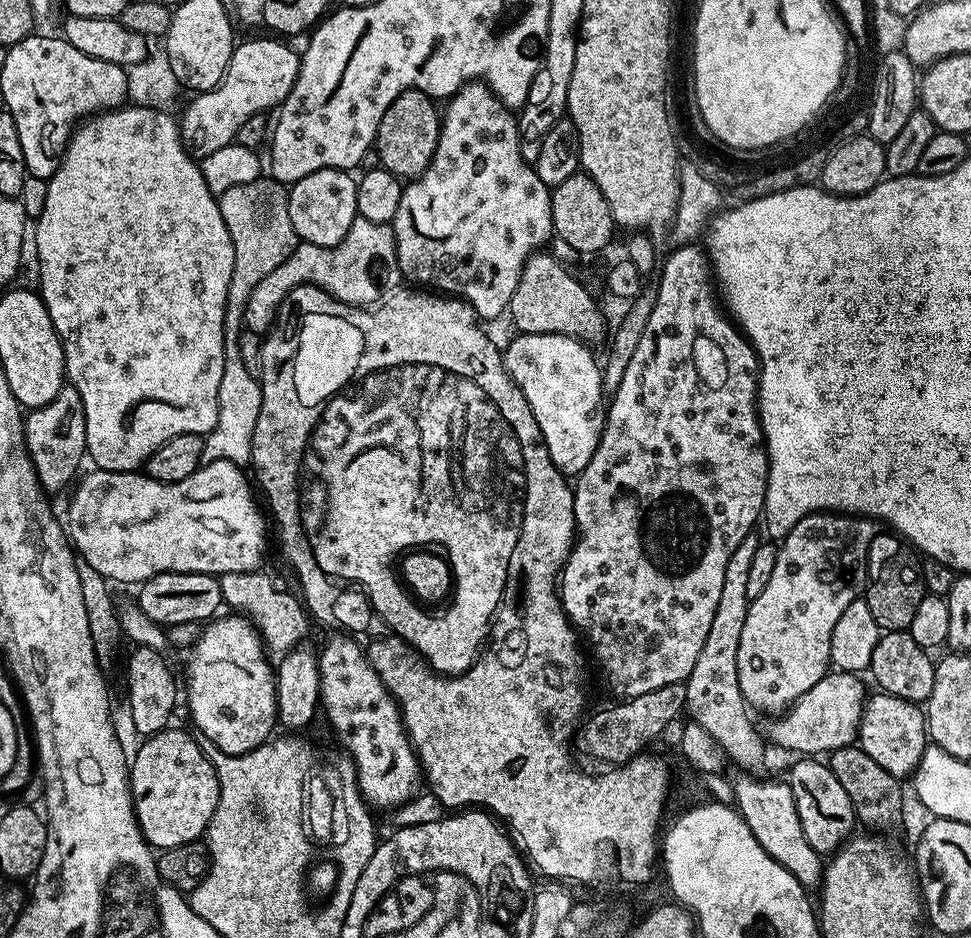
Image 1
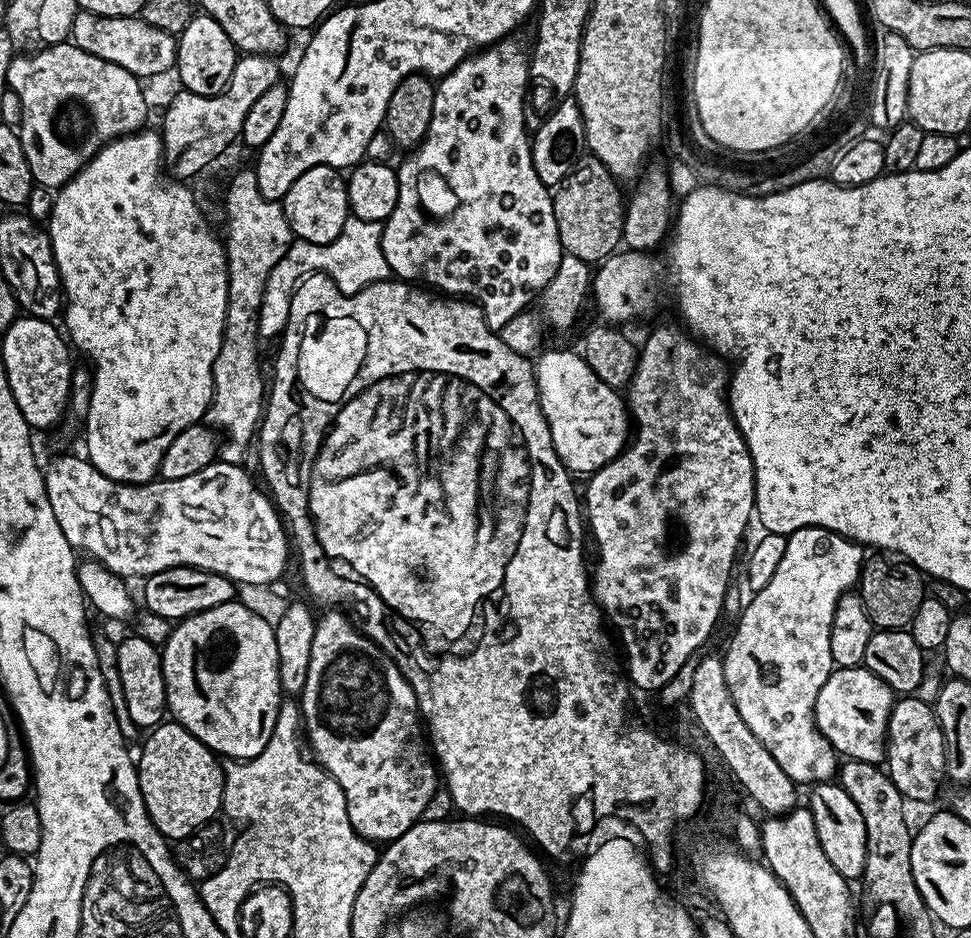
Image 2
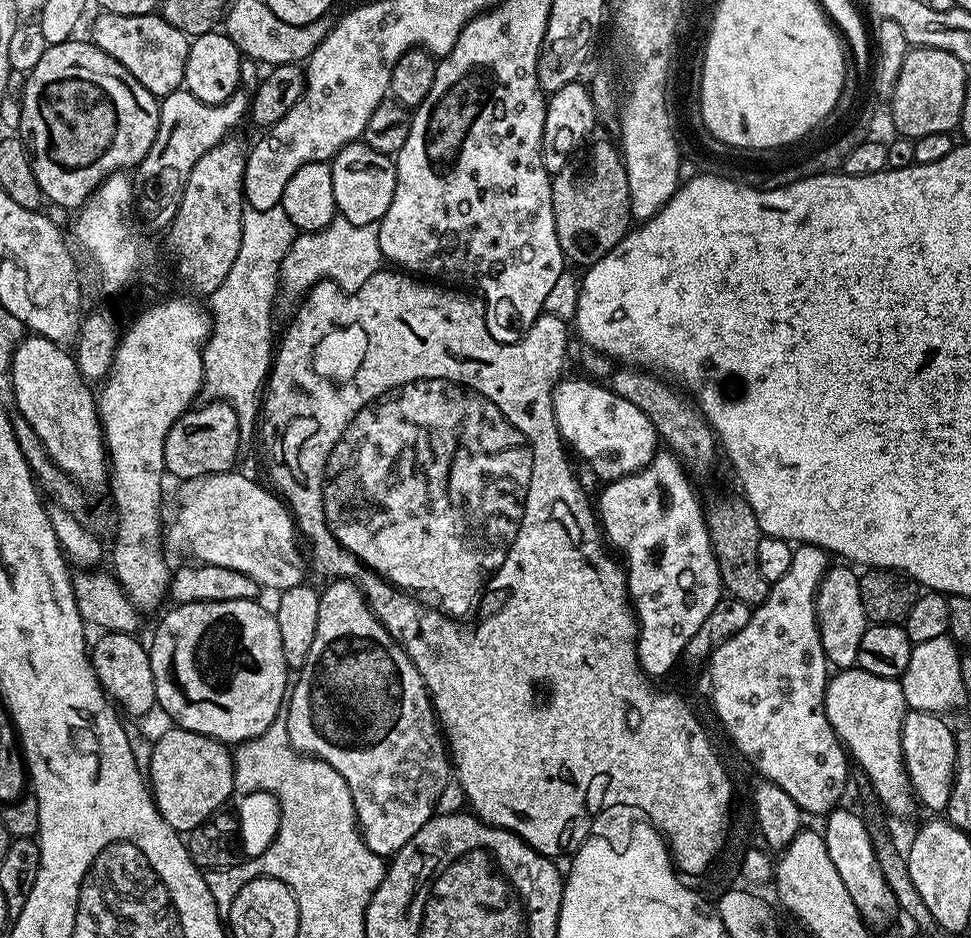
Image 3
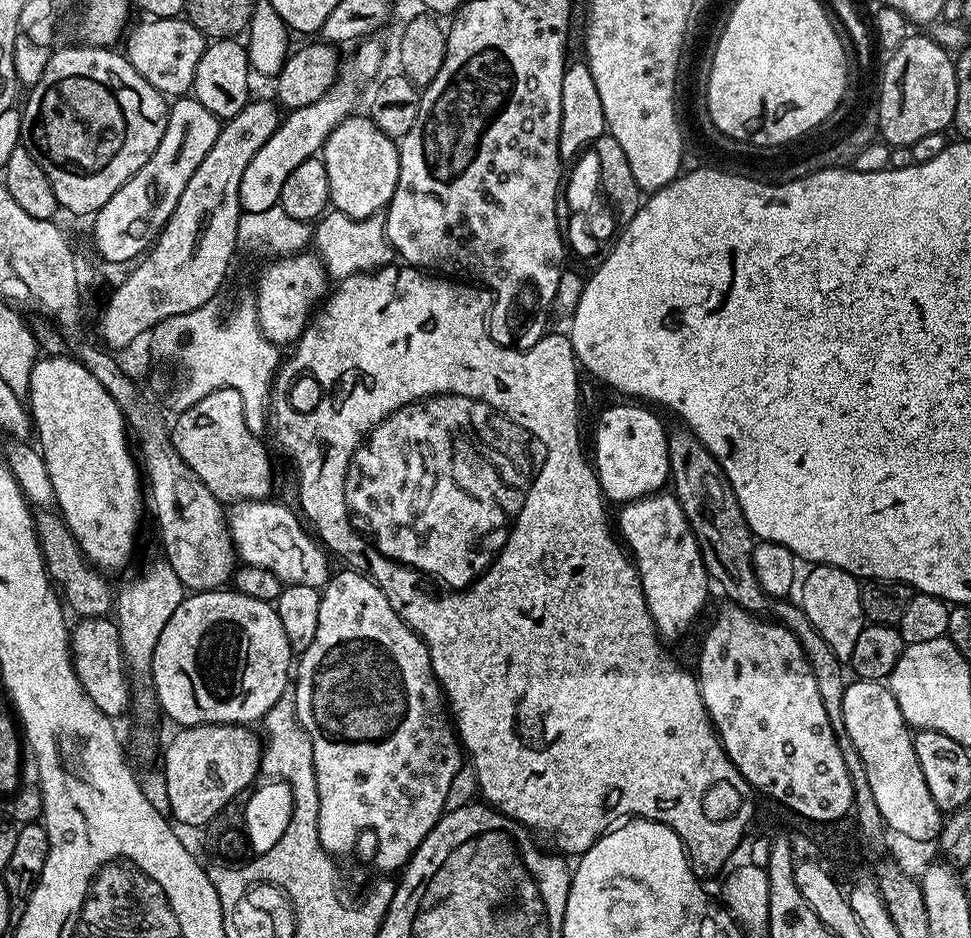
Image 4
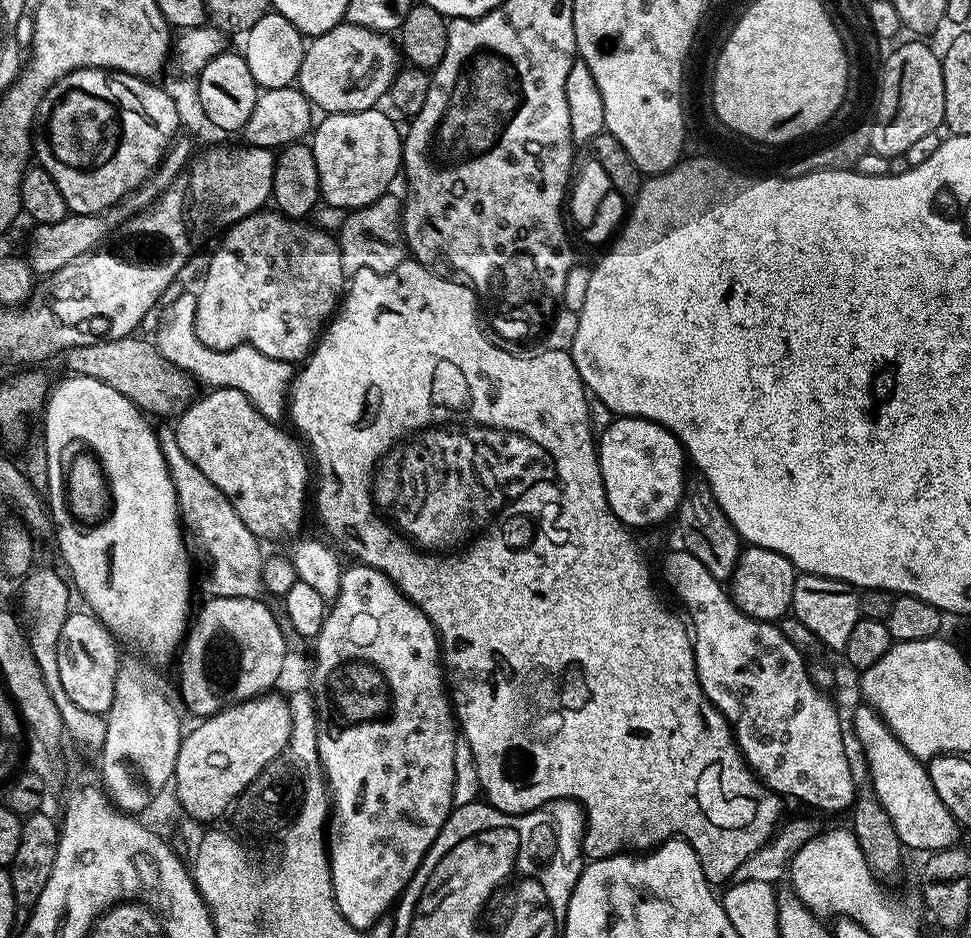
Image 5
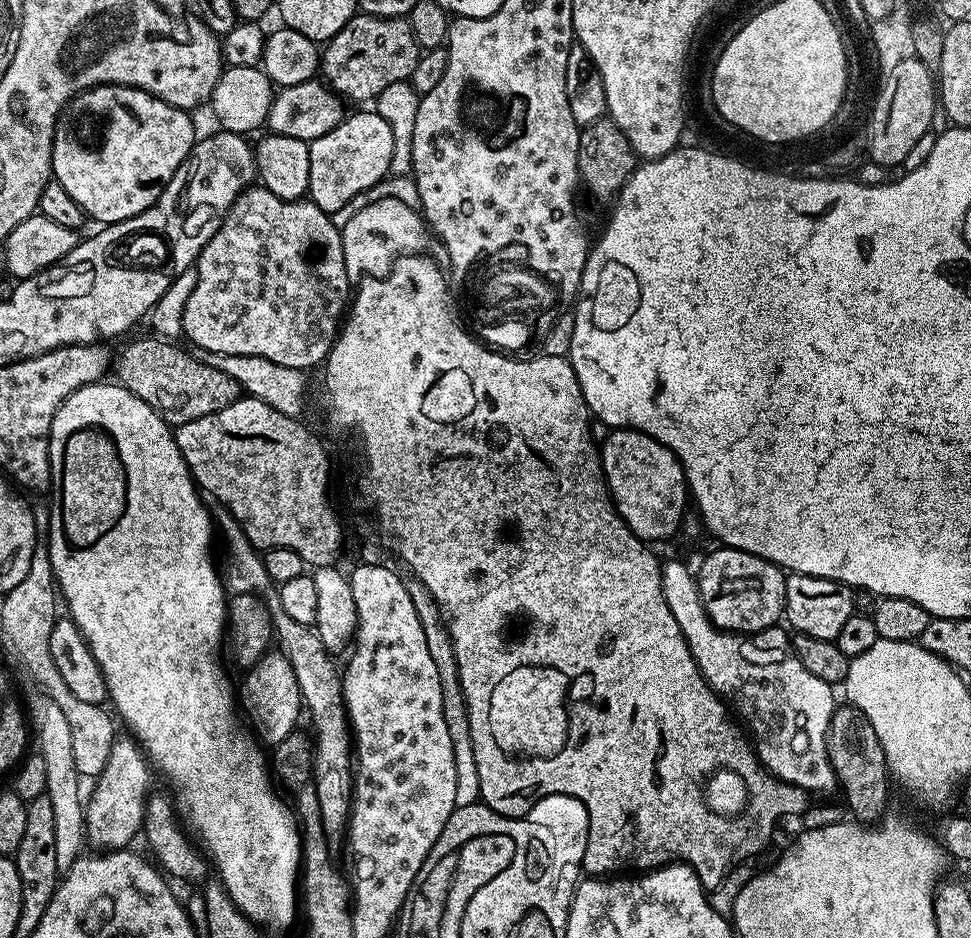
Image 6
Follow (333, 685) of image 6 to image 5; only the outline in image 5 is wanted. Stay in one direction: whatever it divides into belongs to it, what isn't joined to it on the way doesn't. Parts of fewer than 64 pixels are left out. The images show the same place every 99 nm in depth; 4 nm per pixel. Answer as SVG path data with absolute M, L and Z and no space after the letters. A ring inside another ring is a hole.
M160 426L157 429L157 436L159 448L162 450L175 488L181 525L190 531L191 537L193 534L194 542L208 566L207 574L201 580L199 577L199 591L201 588L210 598L263 599L266 593L265 584L262 582L262 566L266 554L260 546L261 539L249 530L238 512L234 510L234 506L231 506L230 500L222 494L222 490L219 490L218 486L214 485L214 482L211 482L210 478L207 478L206 474L194 465L194 462L186 458L186 454L183 454L178 444L173 427Z

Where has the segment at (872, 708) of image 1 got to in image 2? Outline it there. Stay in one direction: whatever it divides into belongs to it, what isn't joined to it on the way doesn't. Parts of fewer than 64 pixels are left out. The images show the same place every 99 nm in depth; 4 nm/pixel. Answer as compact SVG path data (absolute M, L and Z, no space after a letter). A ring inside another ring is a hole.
M908 694L892 705L888 719L888 743L886 745L886 771L894 786L904 798L935 801L940 779L945 779L944 739L942 726L936 717L935 707L919 695Z

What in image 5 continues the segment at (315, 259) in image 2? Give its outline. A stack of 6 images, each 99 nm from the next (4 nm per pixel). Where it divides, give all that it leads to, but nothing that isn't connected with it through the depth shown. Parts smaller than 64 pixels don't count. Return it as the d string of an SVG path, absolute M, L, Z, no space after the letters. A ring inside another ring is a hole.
M385 194L365 208L349 211L344 225L338 231L338 243L342 254L342 266L345 273L362 270L392 272L406 259L406 245L402 227L402 204L392 194Z

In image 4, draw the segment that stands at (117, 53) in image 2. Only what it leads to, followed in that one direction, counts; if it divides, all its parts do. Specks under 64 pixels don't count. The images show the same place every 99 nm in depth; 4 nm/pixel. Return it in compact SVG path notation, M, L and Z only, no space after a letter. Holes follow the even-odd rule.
M152 18L147 22L149 24L140 24L127 33L129 62L142 78L146 78L146 82L150 82L150 86L163 92L165 97L187 97L198 58L202 58L206 47L206 37L187 18Z

